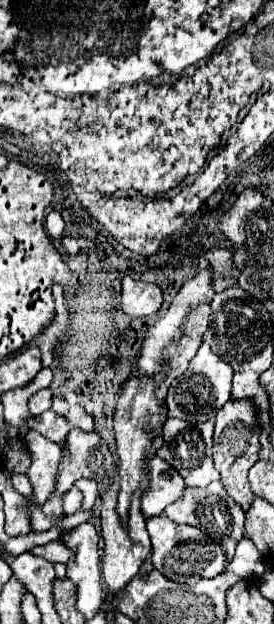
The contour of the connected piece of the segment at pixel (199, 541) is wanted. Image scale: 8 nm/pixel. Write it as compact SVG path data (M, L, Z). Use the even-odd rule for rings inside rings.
M164 516L148 518L146 528L152 540L152 548L154 548L152 566L160 574L164 574L168 580L180 582L180 584L196 584L196 580L200 578L212 578L224 572L224 566L226 566L224 550L202 530L192 528L192 526L174 524Z

